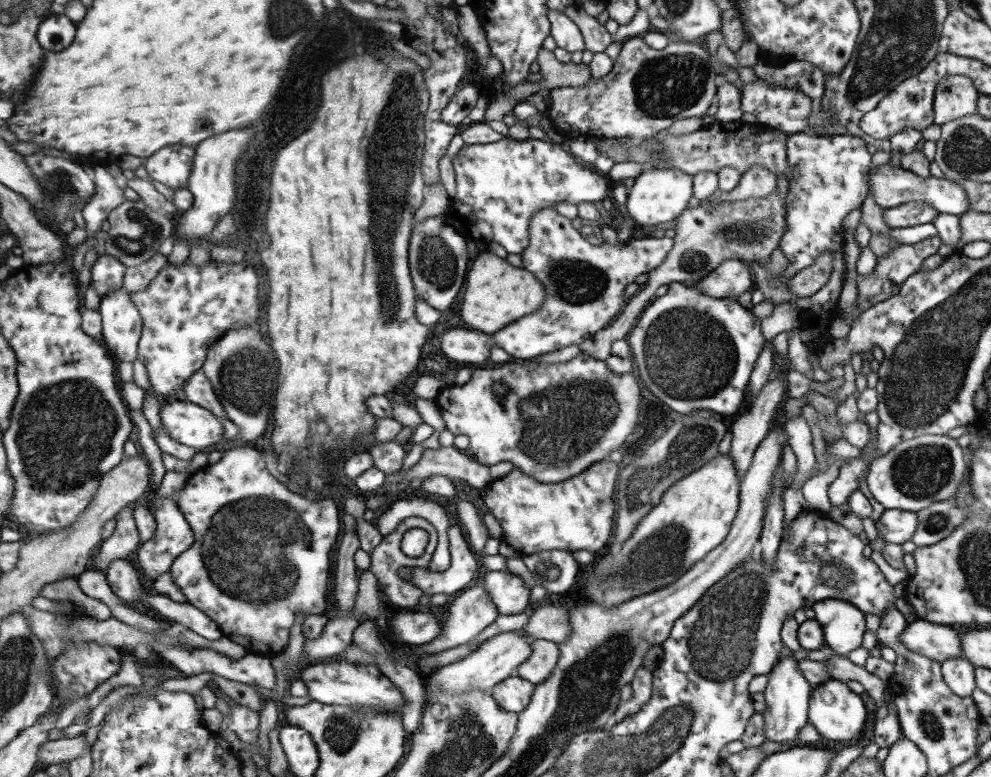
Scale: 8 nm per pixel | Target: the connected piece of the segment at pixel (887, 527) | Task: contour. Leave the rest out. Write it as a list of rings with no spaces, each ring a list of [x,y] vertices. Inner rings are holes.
[[[884,509],[875,524],[877,533],[885,543],[903,544],[909,542],[917,524],[917,513]]]

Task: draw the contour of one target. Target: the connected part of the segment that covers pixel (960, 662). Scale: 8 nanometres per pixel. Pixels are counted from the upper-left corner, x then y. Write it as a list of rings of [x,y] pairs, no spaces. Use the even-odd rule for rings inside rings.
[[[963,656],[940,662],[940,673],[943,682],[957,696],[969,697],[975,690],[974,666]]]

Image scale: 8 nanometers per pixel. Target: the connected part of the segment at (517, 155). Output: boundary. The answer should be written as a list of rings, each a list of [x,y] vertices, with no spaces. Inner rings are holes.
[[[509,136],[503,137],[497,142],[490,142],[489,144],[472,144],[464,145],[461,150],[454,156],[452,161],[454,167],[454,174],[456,178],[456,195],[451,199],[449,210],[445,213],[448,217],[448,223],[453,225],[466,239],[483,241],[483,242],[500,242],[508,253],[522,255],[526,248],[530,245],[531,224],[532,218],[544,208],[555,207],[560,202],[570,202],[571,204],[581,204],[584,202],[597,202],[610,197],[609,192],[609,178],[597,171],[586,169],[581,165],[576,158],[570,153],[561,143],[551,144],[545,140],[539,139],[523,139],[516,140]]]

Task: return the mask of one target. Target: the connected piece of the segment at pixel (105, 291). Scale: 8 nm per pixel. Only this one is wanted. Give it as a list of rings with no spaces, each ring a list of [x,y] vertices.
[[[104,254],[97,259],[92,266],[91,280],[101,298],[125,288],[124,276],[127,267],[111,255]]]

